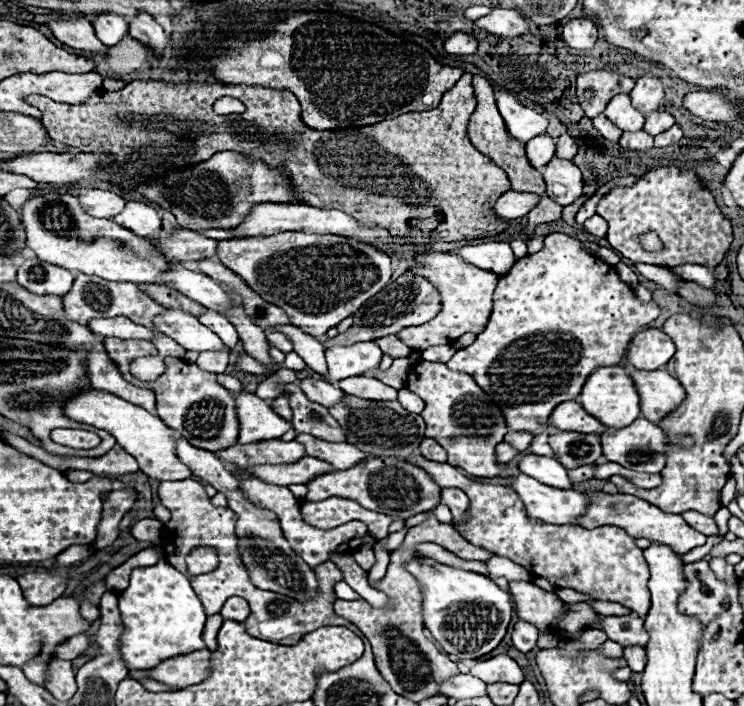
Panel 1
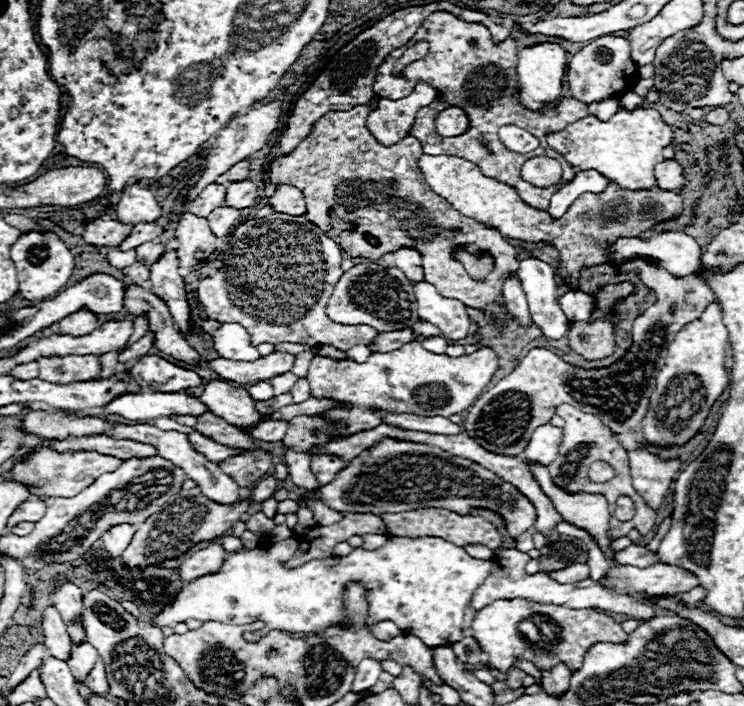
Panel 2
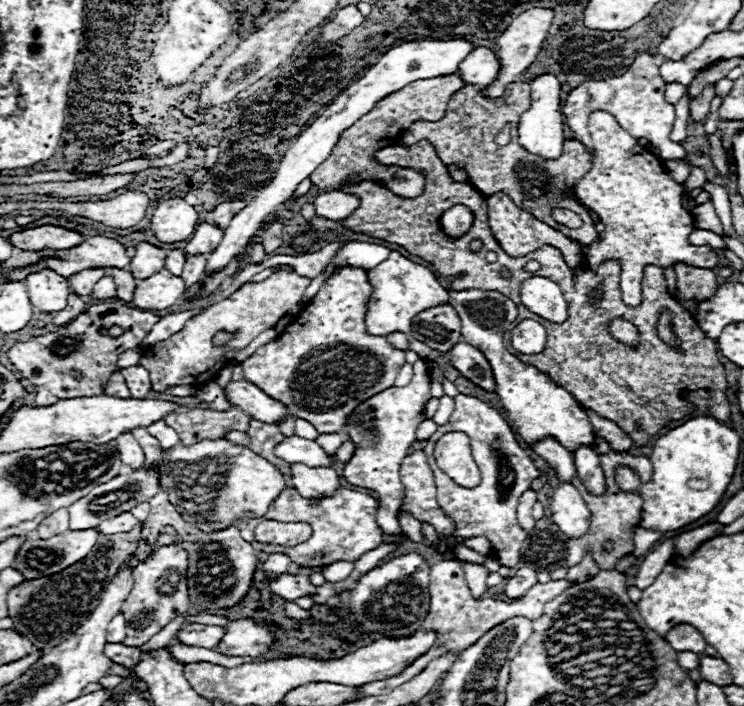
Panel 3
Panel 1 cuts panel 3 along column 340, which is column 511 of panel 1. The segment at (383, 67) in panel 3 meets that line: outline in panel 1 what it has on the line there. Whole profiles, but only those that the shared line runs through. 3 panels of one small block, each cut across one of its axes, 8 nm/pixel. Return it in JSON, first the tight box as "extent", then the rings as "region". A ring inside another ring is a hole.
{"extent":[498,92,548,142],"region":[[[500,92],[498,110],[506,122],[508,132],[520,142],[528,142],[530,138],[546,132],[548,118],[524,106],[512,92]]]}

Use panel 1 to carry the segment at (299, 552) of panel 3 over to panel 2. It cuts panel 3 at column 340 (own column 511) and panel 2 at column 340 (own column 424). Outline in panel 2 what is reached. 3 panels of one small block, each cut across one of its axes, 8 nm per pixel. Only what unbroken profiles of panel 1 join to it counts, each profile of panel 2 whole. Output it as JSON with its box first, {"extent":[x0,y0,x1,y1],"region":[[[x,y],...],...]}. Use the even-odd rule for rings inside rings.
{"extent":[312,454,346,484],"region":[[[318,454],[312,458],[312,472],[320,484],[328,484],[334,480],[334,476],[346,468],[346,462],[338,456],[328,456],[328,454]]]}

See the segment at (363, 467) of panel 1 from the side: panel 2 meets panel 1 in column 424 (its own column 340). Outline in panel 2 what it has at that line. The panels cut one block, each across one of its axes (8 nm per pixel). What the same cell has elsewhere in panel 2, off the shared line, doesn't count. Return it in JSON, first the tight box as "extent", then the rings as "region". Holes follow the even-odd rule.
{"extent":[310,438,536,538],"region":[[[390,438],[362,452],[330,484],[310,496],[322,500],[332,510],[360,514],[406,512],[406,508],[450,508],[462,516],[470,514],[472,508],[488,508],[500,514],[510,538],[518,538],[522,532],[532,530],[536,522],[534,504],[516,486],[494,472],[428,444],[396,442]]]}

